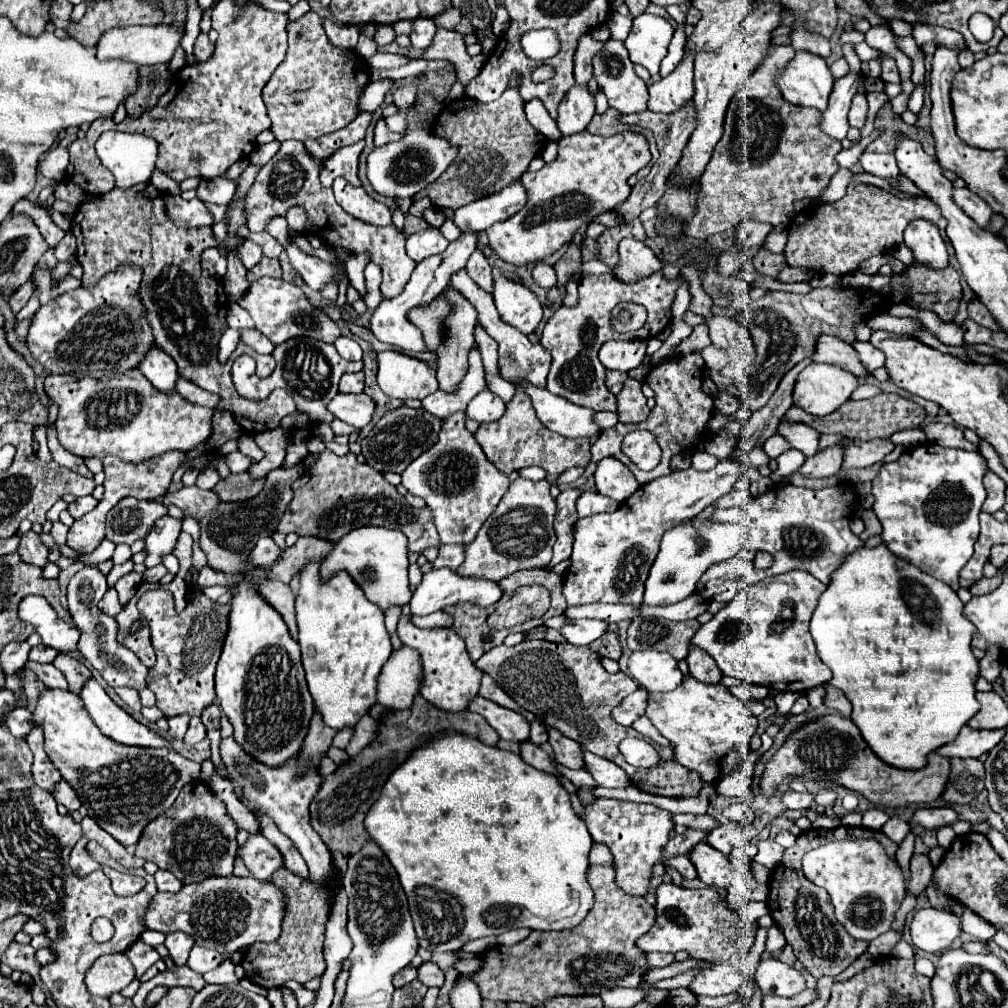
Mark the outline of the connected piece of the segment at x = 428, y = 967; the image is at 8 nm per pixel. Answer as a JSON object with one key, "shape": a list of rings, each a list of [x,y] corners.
{"shape":[[[426,961],[424,965],[420,965],[418,969],[418,979],[426,985],[426,987],[442,987],[444,983],[444,975],[442,971],[438,969],[438,965],[434,965],[432,961]]]}

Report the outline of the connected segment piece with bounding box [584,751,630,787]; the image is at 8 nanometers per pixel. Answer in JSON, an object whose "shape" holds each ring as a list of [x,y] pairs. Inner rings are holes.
{"shape":[[[588,751],[584,753],[584,761],[600,787],[628,787],[630,785],[628,775],[616,763],[602,759],[598,755],[592,755]]]}

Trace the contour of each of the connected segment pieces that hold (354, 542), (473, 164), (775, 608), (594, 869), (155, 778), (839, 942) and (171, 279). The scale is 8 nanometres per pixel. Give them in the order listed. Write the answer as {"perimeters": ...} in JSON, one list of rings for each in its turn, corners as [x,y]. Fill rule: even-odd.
{"perimeters":[[[[360,527],[350,531],[350,535],[344,535],[334,545],[330,555],[320,563],[322,581],[328,581],[338,571],[346,571],[364,591],[366,599],[370,599],[384,611],[410,603],[412,593],[408,587],[408,547],[406,537],[400,531],[392,531],[386,527]]],[[[516,73],[504,95],[492,103],[478,103],[470,97],[448,103],[436,121],[436,133],[458,145],[458,157],[454,165],[448,167],[446,175],[430,183],[414,199],[430,197],[436,209],[458,209],[474,199],[482,199],[500,191],[502,187],[514,183],[528,169],[530,161],[542,151],[544,135],[538,133],[524,115],[524,101],[518,92],[520,81]]],[[[790,571],[782,573],[778,577],[772,577],[768,581],[760,581],[756,585],[750,585],[742,589],[724,609],[720,609],[712,621],[702,625],[692,643],[700,649],[704,649],[720,667],[720,671],[728,677],[736,677],[744,683],[754,685],[766,685],[774,687],[778,691],[808,691],[812,687],[830,683],[832,671],[818,659],[814,639],[810,635],[810,619],[818,605],[818,599],[826,585],[818,583],[812,575],[806,571]]],[[[592,865],[588,873],[588,883],[594,889],[594,907],[588,917],[572,931],[532,931],[530,937],[518,945],[504,947],[496,945],[482,953],[480,967],[470,975],[480,989],[482,999],[490,1001],[518,1001],[530,1007],[544,1005],[546,999],[558,995],[600,995],[614,987],[638,987],[648,971],[646,953],[638,951],[636,941],[654,925],[654,907],[644,897],[630,897],[614,883],[614,869],[606,865]]],[[[44,689],[34,709],[34,725],[44,731],[44,751],[74,787],[82,805],[106,833],[124,847],[136,845],[146,823],[164,815],[186,783],[200,775],[200,765],[168,749],[126,747],[102,735],[86,715],[82,699],[70,691]]],[[[838,827],[834,831],[824,831],[824,829],[810,829],[802,835],[798,835],[796,843],[784,851],[782,861],[774,867],[770,875],[770,893],[768,893],[768,909],[774,919],[774,923],[784,931],[788,945],[792,945],[798,961],[806,967],[806,971],[814,977],[820,979],[824,975],[838,975],[842,973],[848,965],[852,965],[866,949],[868,943],[862,943],[860,939],[854,939],[834,917],[834,907],[830,903],[830,897],[824,889],[816,887],[812,881],[808,881],[802,873],[802,857],[810,849],[816,849],[828,841],[834,839],[846,839],[846,837],[868,837],[870,831],[866,827],[860,829],[850,829],[850,827]],[[860,831],[860,835],[854,835]]],[[[112,189],[110,193],[80,205],[78,213],[72,217],[70,231],[78,239],[76,257],[84,269],[82,287],[98,283],[102,275],[114,271],[122,263],[132,263],[144,269],[140,299],[154,329],[156,345],[176,361],[178,373],[184,379],[200,389],[220,395],[220,403],[216,405],[218,411],[230,411],[234,421],[250,435],[276,429],[282,417],[296,411],[294,399],[284,389],[276,389],[276,395],[256,403],[242,399],[230,381],[230,367],[238,355],[252,355],[258,363],[258,375],[270,375],[274,371],[276,363],[272,355],[260,355],[252,347],[240,343],[226,365],[218,361],[218,341],[228,327],[228,297],[218,279],[202,279],[200,275],[200,255],[208,249],[208,227],[178,229],[166,215],[164,195],[156,189]]]]}

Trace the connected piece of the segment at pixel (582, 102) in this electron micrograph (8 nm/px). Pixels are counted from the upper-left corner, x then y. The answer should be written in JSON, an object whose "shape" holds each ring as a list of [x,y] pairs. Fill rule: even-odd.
{"shape":[[[574,85],[558,107],[558,131],[562,137],[582,133],[590,119],[594,117],[594,97],[588,93],[588,87]]]}

